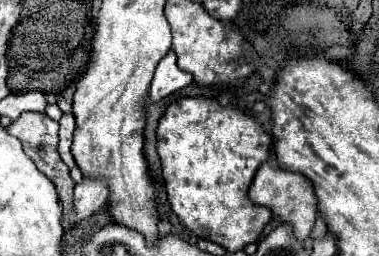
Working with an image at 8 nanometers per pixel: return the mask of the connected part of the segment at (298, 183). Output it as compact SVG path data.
M272 158L258 168L254 182L250 186L250 198L252 198L252 202L256 202L260 206L268 206L272 210L272 214L278 216L282 222L292 224L294 234L298 234L300 238L310 236L316 214L318 214L318 200L316 200L312 182L304 174L288 172L288 170L276 166L276 158Z

